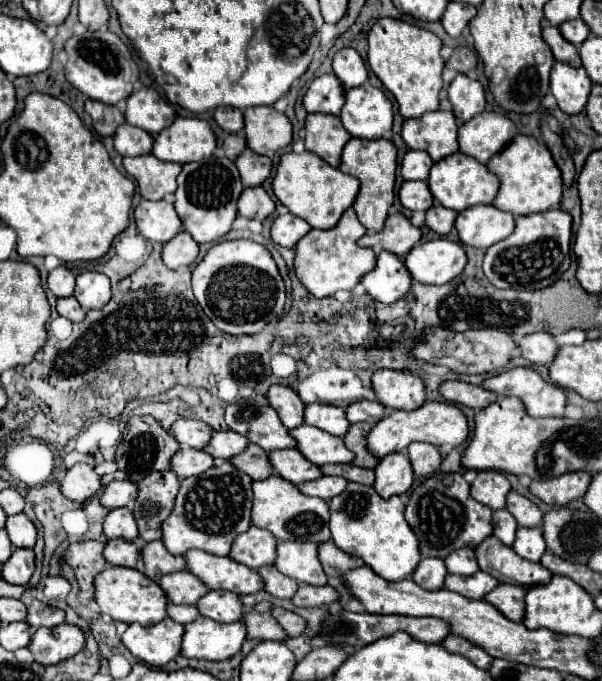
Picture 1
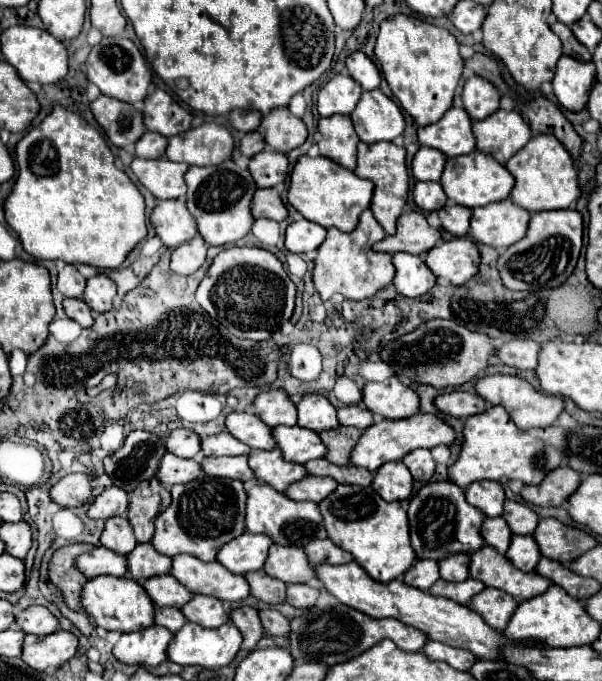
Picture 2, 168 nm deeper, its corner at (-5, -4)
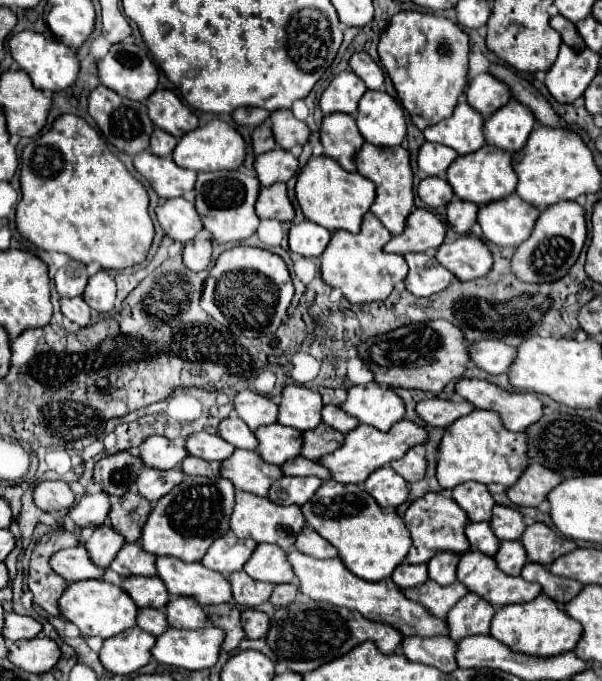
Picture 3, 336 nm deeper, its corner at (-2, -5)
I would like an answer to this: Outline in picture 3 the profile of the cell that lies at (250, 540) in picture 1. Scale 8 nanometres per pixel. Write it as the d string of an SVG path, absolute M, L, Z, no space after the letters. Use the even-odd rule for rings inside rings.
M226 534L222 538L216 538L216 542L212 542L206 556L202 558L202 564L210 570L216 570L216 572L228 576L228 574L244 568L244 564L254 554L256 546L258 544L252 542L252 538L240 540L234 534Z

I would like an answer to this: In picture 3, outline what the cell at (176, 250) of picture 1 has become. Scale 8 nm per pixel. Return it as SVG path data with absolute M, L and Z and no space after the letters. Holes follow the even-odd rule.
M190 240L190 242L184 246L182 260L184 260L184 266L186 266L188 270L200 272L200 270L204 270L204 268L210 264L210 254L212 254L210 242Z

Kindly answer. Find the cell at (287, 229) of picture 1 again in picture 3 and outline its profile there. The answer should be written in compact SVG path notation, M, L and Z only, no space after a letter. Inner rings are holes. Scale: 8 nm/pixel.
M304 220L296 226L292 226L288 232L290 250L300 256L306 256L306 258L320 256L328 242L330 242L330 232L310 220Z

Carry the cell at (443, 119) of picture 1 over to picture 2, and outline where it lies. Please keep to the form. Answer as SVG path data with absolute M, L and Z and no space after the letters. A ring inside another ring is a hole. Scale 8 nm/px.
M451 107L445 117L433 125L419 127L419 143L439 149L447 157L457 157L475 151L473 119L465 109Z

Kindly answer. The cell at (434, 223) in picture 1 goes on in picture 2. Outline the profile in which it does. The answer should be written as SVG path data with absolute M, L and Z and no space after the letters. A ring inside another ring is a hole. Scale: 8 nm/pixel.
M447 203L443 209L437 211L443 227L457 235L457 237L465 237L467 231L469 231L469 219L471 219L471 211L469 209L463 209L461 205L455 205L455 203Z

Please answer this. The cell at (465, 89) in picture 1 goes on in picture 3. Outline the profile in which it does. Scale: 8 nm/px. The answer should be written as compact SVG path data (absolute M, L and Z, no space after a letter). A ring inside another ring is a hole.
M478 74L466 88L466 100L476 112L488 118L510 100L510 94L500 80L490 74Z

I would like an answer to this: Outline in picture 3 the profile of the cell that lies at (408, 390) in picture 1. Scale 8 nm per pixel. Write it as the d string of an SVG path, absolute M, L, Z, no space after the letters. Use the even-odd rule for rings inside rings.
M376 382L352 386L342 408L362 424L370 424L382 432L390 430L390 426L400 422L406 414L402 398L392 388L378 386Z

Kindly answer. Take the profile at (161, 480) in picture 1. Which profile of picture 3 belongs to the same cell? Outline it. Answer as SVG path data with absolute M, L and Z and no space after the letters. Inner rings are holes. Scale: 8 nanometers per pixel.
M130 490L124 498L112 504L110 522L112 526L126 538L126 542L138 542L142 534L144 520L152 512L152 502L146 500L142 494Z

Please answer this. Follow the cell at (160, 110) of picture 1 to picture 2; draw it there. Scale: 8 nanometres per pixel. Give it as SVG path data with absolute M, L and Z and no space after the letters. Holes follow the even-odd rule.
M155 89L147 95L143 117L145 127L149 131L161 133L163 137L173 137L187 131L193 121L191 113L163 89Z

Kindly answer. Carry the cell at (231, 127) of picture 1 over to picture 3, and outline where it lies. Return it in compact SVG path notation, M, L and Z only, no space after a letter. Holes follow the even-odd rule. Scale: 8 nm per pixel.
M236 108L232 112L232 120L240 126L260 126L268 116L270 112L260 108Z

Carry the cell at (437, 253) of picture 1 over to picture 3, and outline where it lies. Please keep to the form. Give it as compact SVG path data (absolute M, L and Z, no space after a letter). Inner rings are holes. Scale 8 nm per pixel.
M460 236L454 242L444 242L436 250L436 260L462 282L476 280L492 268L492 254L488 246L472 236Z

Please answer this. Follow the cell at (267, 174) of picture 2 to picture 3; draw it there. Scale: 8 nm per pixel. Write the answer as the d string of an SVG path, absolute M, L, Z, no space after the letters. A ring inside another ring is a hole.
M276 148L256 158L254 170L262 186L272 186L276 182L288 182L298 172L298 160L290 152Z

